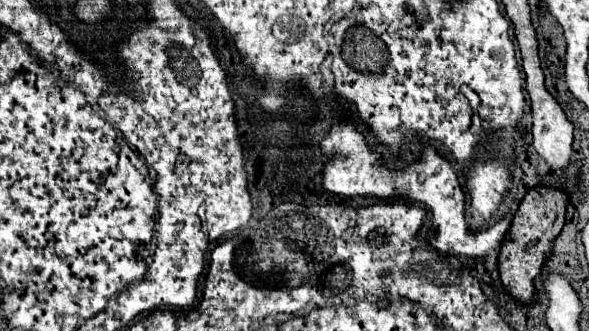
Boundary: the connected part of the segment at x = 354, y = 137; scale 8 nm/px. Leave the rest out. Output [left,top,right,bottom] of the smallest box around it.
[321,122,511,258]

